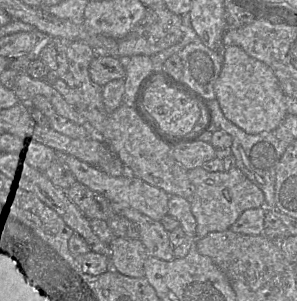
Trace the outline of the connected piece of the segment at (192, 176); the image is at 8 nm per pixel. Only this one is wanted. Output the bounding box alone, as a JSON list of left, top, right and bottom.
[188,167,266,240]

